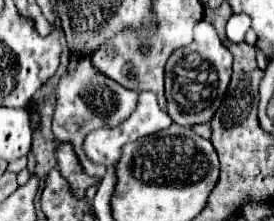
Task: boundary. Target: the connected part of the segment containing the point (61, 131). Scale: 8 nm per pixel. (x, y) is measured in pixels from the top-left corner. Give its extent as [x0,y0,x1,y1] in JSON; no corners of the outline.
[53,59,137,177]

